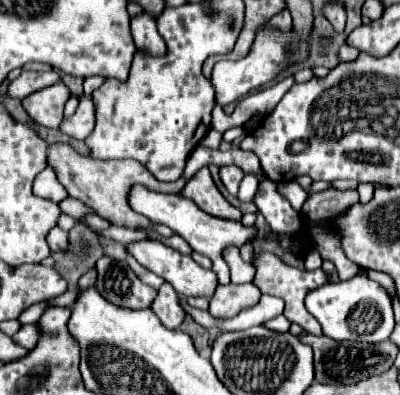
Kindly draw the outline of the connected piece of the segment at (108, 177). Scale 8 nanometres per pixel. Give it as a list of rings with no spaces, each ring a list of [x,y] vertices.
[[[51,143],[47,149],[47,159],[49,159],[49,167],[55,171],[57,181],[67,189],[67,193],[79,201],[83,201],[85,205],[89,205],[91,209],[95,209],[95,213],[107,221],[111,221],[113,225],[119,227],[129,227],[129,229],[139,229],[139,227],[151,227],[157,229],[161,235],[171,237],[173,231],[169,227],[159,227],[155,223],[149,223],[149,219],[145,219],[143,215],[137,215],[135,211],[129,209],[127,203],[127,195],[133,183],[141,183],[153,191],[163,191],[163,193],[181,193],[181,189],[185,187],[187,179],[179,179],[173,183],[161,183],[157,181],[139,161],[101,161],[101,159],[93,159],[89,155],[81,155],[77,153],[71,145],[67,143]]]

